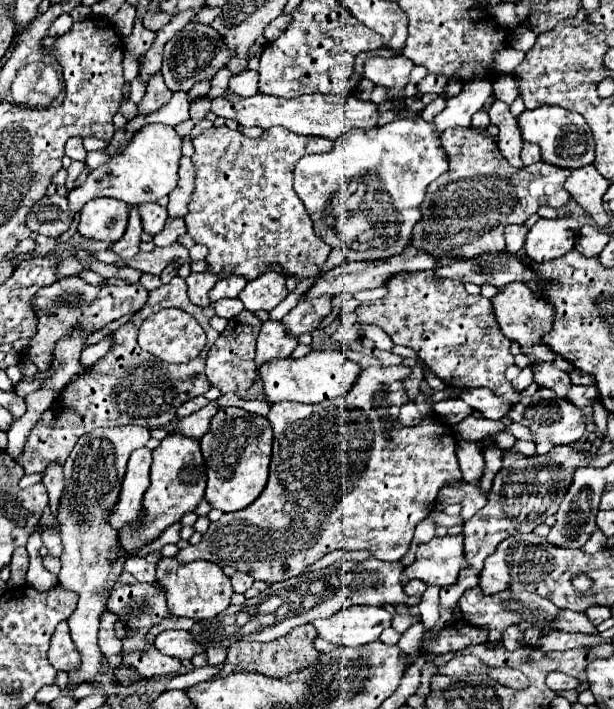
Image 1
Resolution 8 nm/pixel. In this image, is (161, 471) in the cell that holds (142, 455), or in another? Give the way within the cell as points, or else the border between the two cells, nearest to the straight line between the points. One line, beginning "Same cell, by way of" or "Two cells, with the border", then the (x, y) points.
Two cells, with the border (119, 531), (122, 529), (122, 526), (128, 524), (137, 525), (139, 523), (142, 513), (142, 500), (150, 485), (149, 475), (153, 451)

